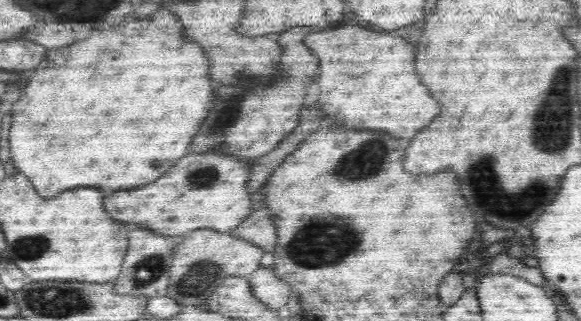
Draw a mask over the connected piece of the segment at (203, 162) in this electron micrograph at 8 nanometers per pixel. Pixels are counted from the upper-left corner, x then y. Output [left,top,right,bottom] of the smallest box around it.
[103,154,253,237]

